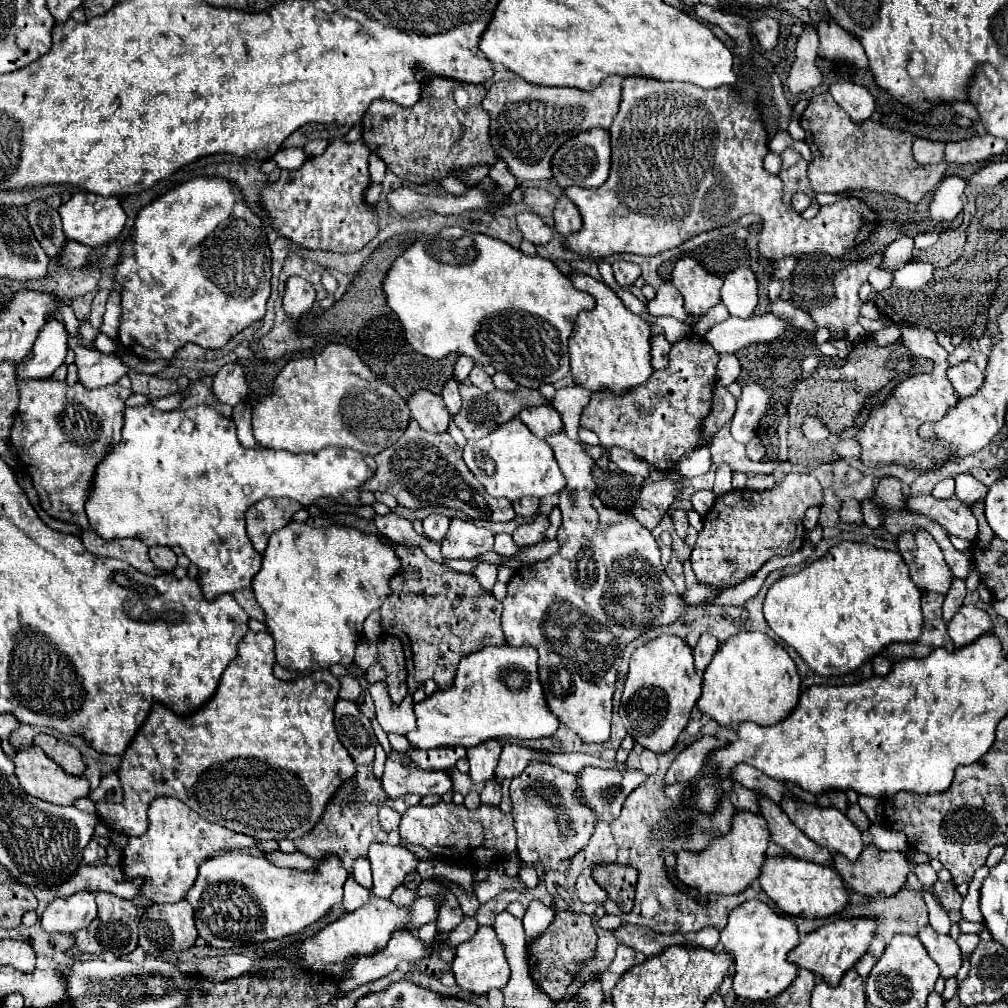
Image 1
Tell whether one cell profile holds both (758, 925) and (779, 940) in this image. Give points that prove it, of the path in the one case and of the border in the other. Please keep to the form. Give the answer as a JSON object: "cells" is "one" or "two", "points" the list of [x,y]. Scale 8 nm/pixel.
{"cells":"one","points":[[769,930]]}

